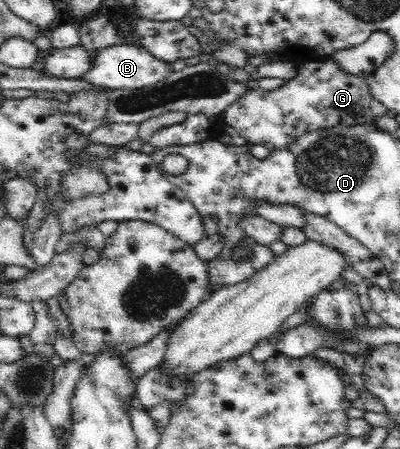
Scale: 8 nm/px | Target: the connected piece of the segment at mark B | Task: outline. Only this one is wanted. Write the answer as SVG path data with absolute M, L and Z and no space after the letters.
M121 45L115 48L103 49L101 52L93 52L96 63L92 71L87 73L84 81L95 84L95 86L105 86L111 90L117 89L143 89L163 82L169 78L173 72L173 67L167 61L160 61L151 52L143 47L131 45Z

